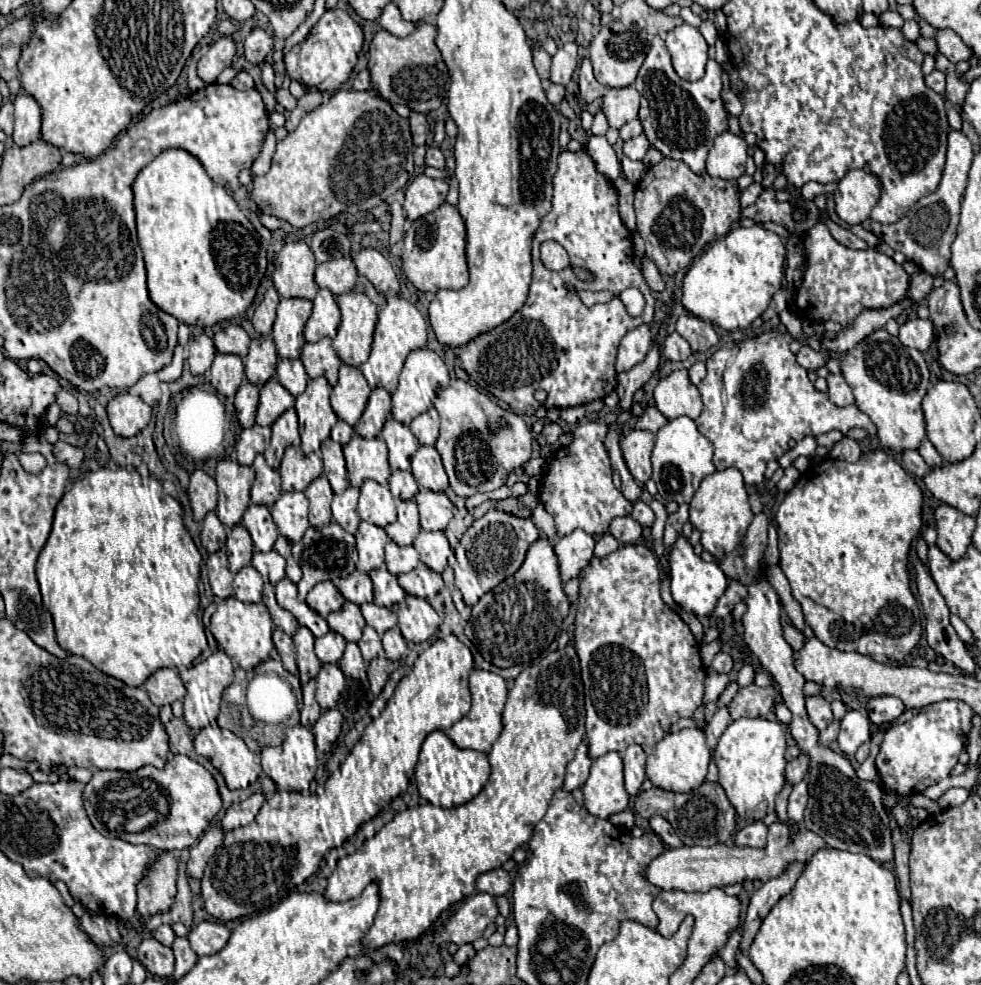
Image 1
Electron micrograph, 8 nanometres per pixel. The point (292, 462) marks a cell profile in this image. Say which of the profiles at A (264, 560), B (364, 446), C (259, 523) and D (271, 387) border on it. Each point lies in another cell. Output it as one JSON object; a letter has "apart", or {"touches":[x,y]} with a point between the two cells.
{"A":"apart","B":"apart","C":"apart","D":"apart"}

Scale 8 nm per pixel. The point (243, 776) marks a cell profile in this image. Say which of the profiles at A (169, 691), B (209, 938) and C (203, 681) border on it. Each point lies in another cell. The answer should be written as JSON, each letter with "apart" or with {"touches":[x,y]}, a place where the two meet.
{"A":"apart","B":"apart","C":{"touches":[207,727]}}

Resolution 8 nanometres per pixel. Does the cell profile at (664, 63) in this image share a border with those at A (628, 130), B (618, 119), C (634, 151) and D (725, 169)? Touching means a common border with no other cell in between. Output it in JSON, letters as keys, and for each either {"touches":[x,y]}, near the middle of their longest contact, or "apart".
{"A":{"touches":[641,124]},"B":{"touches":[637,90]},"C":{"touches":[647,138]},"D":{"touches":[711,147]}}

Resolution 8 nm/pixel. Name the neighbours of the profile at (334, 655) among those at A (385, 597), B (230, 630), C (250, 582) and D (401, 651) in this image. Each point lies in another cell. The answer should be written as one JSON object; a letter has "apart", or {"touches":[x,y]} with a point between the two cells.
{"A":"apart","B":"apart","C":"apart","D":"apart"}

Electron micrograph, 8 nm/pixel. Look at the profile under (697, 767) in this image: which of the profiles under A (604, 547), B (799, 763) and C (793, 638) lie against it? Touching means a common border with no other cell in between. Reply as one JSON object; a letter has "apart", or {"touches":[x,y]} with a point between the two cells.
{"A":"apart","B":"apart","C":"apart"}

